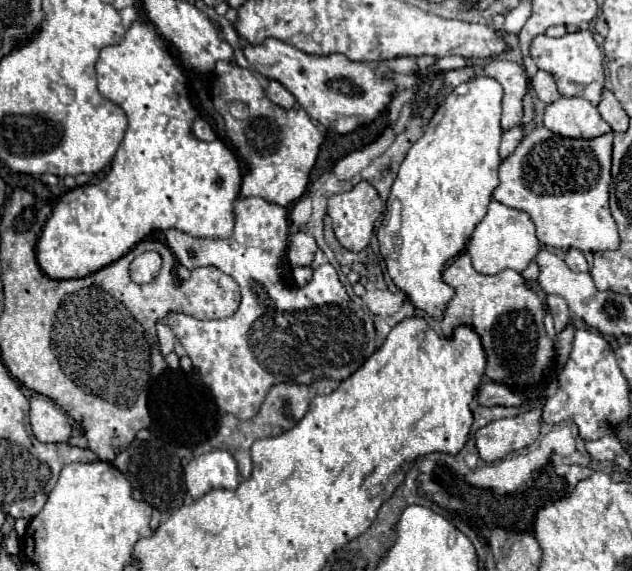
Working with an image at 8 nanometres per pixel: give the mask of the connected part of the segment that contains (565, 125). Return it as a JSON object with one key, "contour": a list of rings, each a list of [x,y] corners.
{"contour":[[[560,97],[550,103],[544,113],[544,125],[554,135],[570,139],[594,139],[612,131],[598,109],[582,97]]]}

